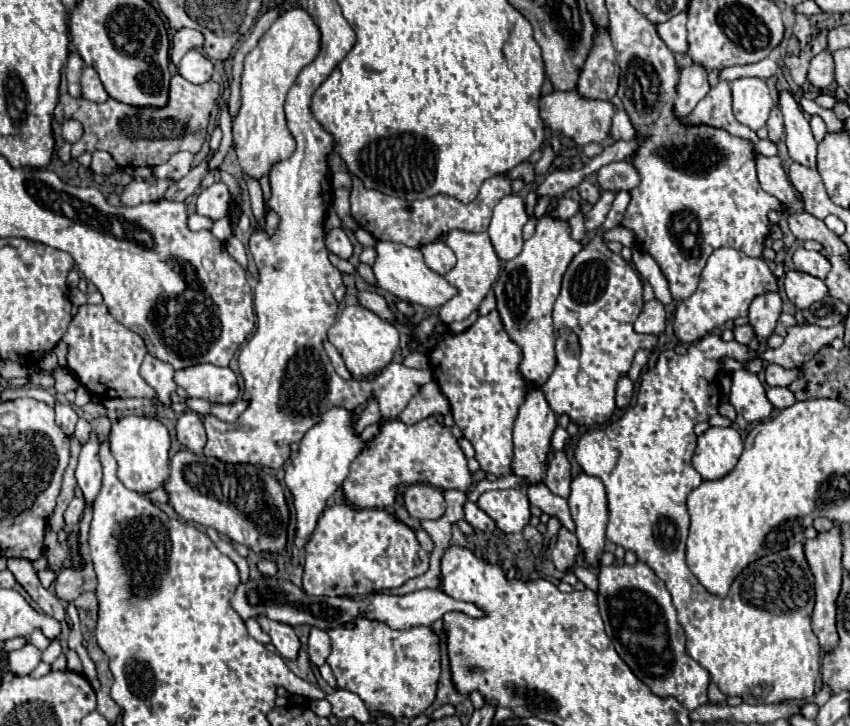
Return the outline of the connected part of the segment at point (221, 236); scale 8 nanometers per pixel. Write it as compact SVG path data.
M222 218L222 220L218 220L218 222L214 222L214 226L212 226L212 230L210 230L220 242L226 242L228 238L230 238L230 234L232 234L232 230L230 230L230 224L228 224L228 220L226 218Z

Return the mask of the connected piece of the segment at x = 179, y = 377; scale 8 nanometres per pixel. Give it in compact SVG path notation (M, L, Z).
M196 364L174 372L174 382L182 386L190 398L204 398L218 404L232 404L238 394L238 378L230 368L212 364Z

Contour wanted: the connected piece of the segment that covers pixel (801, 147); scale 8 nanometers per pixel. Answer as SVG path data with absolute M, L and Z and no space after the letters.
M790 90L778 92L778 106L784 114L786 146L788 146L790 158L808 168L816 168L816 140L812 136L808 120L800 110L800 104L794 100Z

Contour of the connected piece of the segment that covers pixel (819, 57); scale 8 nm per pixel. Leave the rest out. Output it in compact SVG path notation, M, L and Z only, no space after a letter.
M828 50L816 54L810 62L808 82L820 90L826 90L834 82L834 62Z

